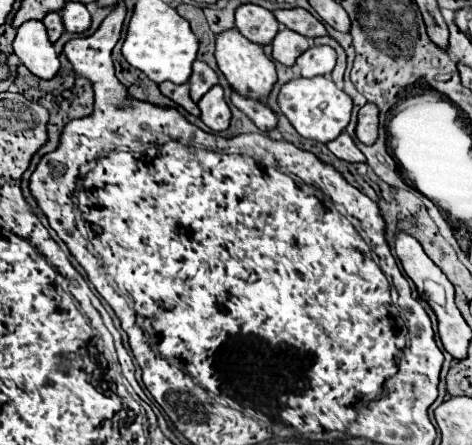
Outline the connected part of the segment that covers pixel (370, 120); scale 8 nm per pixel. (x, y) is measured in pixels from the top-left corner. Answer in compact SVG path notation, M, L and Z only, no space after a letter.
M364 104L358 112L356 136L364 144L374 144L378 138L378 108L374 104Z

